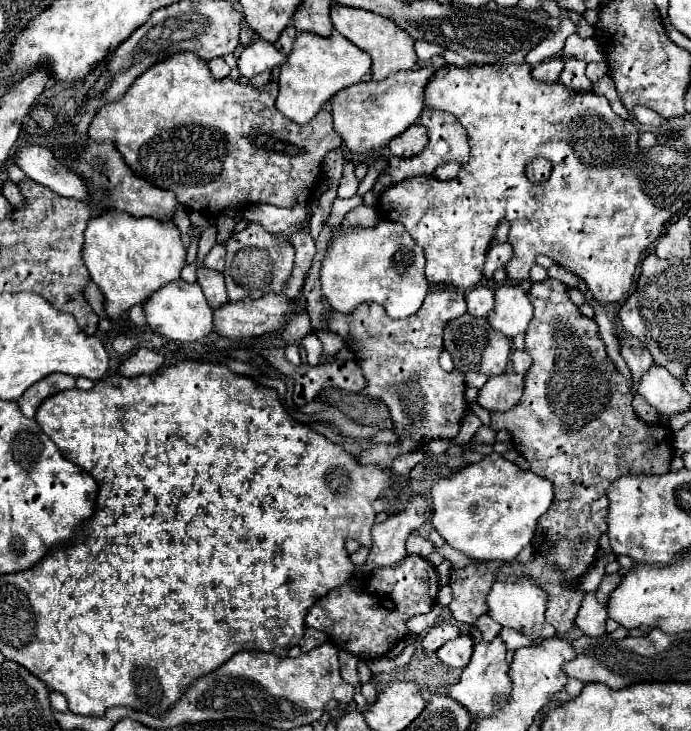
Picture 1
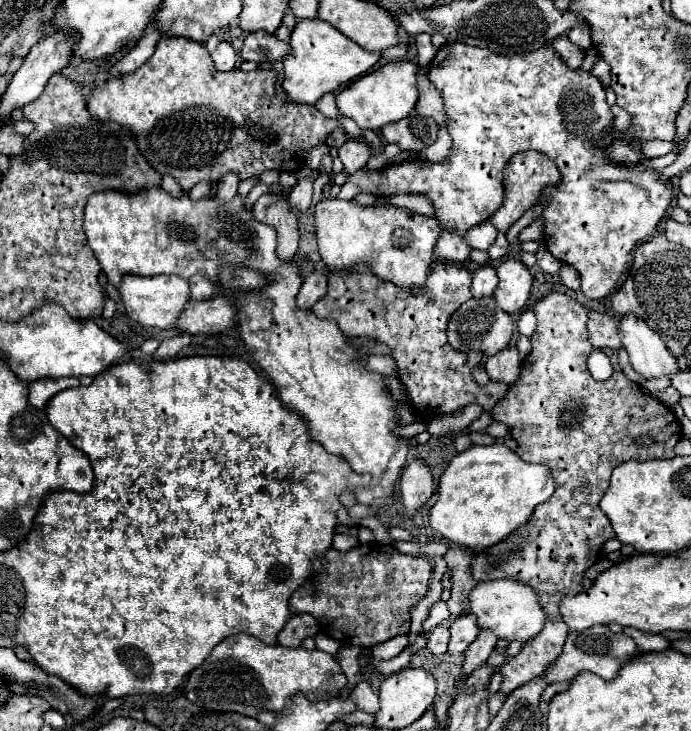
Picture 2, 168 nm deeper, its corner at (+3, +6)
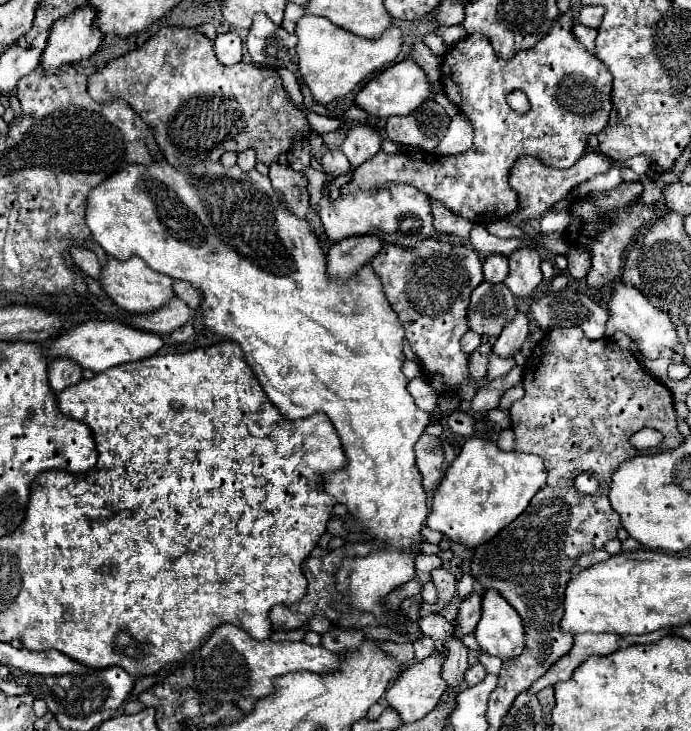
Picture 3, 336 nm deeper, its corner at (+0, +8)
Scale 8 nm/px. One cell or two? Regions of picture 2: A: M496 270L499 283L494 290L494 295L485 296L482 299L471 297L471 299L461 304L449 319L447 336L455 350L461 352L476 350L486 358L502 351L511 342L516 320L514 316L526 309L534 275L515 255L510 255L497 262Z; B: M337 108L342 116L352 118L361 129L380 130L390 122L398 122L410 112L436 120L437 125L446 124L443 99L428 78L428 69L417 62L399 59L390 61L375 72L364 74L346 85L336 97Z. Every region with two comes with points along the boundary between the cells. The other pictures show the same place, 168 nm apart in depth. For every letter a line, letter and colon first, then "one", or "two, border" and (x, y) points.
A: two, border (494, 295), (495, 302), (513, 316)
B: two, border (418, 65), (416, 73), (417, 98), (414, 110)

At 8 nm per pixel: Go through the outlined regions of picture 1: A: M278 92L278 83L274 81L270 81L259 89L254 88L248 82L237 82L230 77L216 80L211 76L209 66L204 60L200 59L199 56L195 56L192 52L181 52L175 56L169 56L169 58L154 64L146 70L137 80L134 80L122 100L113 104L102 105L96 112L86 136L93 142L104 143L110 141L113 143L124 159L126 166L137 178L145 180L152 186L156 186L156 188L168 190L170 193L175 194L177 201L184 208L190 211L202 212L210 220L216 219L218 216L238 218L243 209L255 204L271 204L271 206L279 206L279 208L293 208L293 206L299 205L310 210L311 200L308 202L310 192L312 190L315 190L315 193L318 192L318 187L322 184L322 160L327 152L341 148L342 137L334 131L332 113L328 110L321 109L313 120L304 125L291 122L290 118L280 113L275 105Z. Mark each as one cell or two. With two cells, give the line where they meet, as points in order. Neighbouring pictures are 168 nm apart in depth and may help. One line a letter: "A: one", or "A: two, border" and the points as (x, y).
A: one

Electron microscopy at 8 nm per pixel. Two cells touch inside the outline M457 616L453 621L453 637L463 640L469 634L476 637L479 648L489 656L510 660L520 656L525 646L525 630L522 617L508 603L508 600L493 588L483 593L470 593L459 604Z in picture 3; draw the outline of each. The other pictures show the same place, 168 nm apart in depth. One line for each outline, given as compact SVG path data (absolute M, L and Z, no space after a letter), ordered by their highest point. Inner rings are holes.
M493 588L485 589L483 592L481 609L482 615L474 632L479 648L489 656L500 658L502 661L520 656L525 646L525 630L518 611Z
M470 593L462 599L457 616L453 621L453 637L463 640L475 632L482 615L481 600L483 593Z

